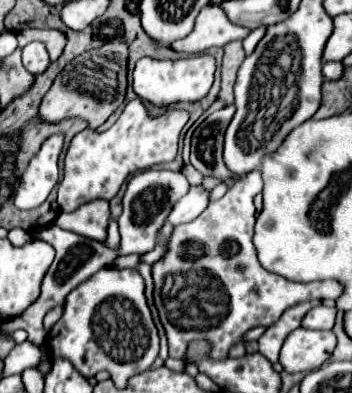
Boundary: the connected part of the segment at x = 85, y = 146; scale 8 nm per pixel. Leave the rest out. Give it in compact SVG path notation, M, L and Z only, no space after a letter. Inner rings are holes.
M130 100L122 110L120 118L106 132L94 132L86 128L78 132L66 152L64 158L64 178L58 188L58 206L62 212L74 212L80 204L90 202L94 198L112 200L124 180L134 172L142 172L152 168L154 164L170 162L178 150L178 136L190 114L186 110L168 108L168 112L160 116L152 116L142 100Z

